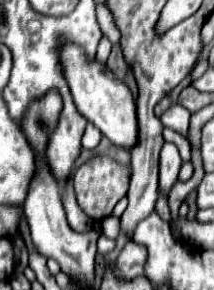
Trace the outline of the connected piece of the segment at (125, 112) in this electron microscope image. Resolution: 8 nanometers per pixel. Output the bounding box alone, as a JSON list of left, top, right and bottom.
[61,44,139,152]

